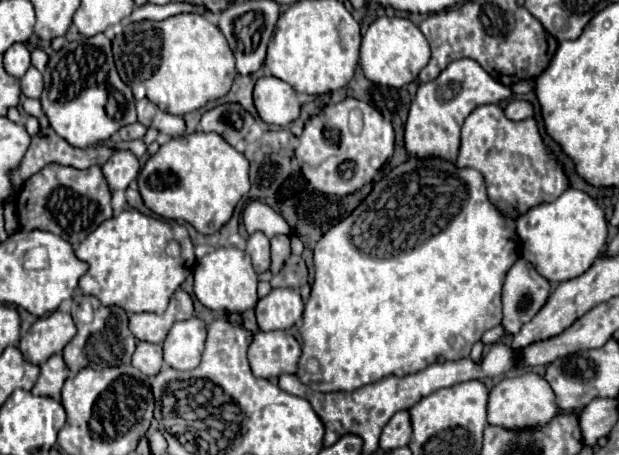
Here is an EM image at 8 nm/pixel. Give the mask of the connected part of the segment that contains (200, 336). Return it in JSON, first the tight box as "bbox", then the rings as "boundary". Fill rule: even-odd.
{"bbox":[164,318,206,370],"boundary":[[[200,318],[176,322],[164,340],[164,360],[176,370],[192,370],[200,364],[206,342],[206,324]]]}

